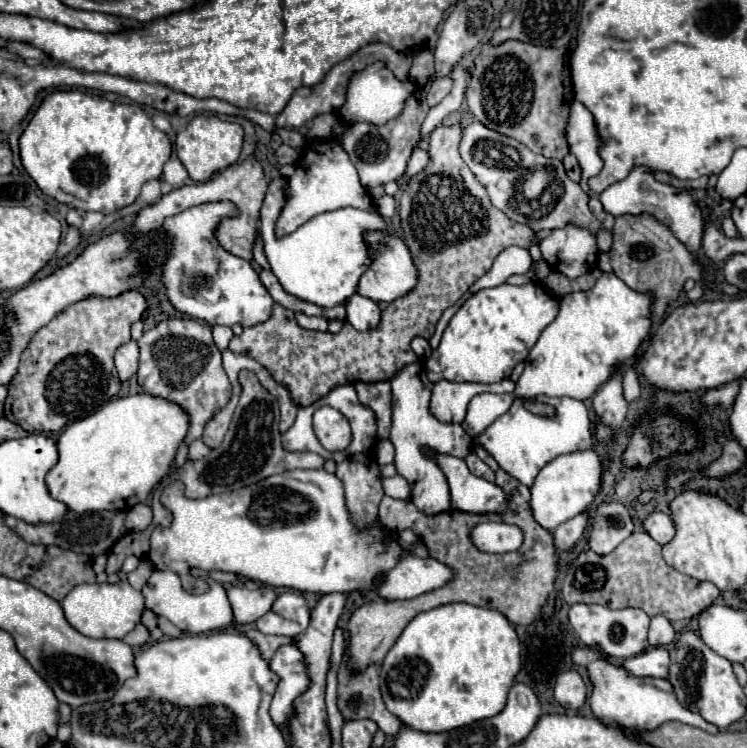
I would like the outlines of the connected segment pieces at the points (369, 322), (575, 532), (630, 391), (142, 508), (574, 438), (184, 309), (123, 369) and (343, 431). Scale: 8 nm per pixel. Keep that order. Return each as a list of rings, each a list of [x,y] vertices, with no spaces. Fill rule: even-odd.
[[[354,294],[354,296],[350,296],[350,300],[346,300],[346,312],[348,312],[346,320],[356,330],[370,330],[380,322],[378,304],[360,294]]]
[[[588,512],[586,514],[578,514],[570,520],[566,520],[564,524],[560,524],[554,530],[554,546],[558,552],[570,552],[574,548],[574,544],[578,542],[578,538],[582,536],[584,528],[588,522]]]
[[[628,368],[628,372],[624,374],[624,398],[628,402],[640,400],[640,382],[638,382],[638,372],[634,368]]]
[[[136,504],[126,514],[126,528],[130,532],[142,532],[152,522],[152,510],[146,504]]]
[[[540,396],[538,400],[552,404],[556,408],[556,416],[554,418],[534,416],[524,408],[524,400],[514,400],[514,404],[504,416],[500,416],[492,426],[488,426],[480,436],[474,438],[474,442],[480,442],[494,456],[494,460],[502,470],[520,480],[524,486],[534,484],[534,478],[550,460],[562,454],[590,450],[594,444],[592,422],[588,418],[584,402],[566,396],[564,398]]]
[[[230,200],[200,204],[164,220],[160,228],[166,252],[166,260],[162,264],[162,284],[170,304],[182,314],[204,320],[210,326],[254,326],[270,318],[274,300],[270,300],[270,294],[250,262],[228,254],[218,244],[216,230],[226,216],[238,216],[238,208],[234,208]]]
[[[130,340],[116,350],[114,364],[120,380],[130,380],[138,372],[138,356],[140,356],[140,348],[136,340]]]
[[[322,406],[314,412],[314,432],[326,450],[344,450],[350,444],[350,422],[342,412]]]

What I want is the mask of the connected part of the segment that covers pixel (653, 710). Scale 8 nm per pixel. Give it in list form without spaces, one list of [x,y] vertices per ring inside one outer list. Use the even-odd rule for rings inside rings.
[[[574,646],[572,648],[572,662],[576,666],[584,666],[590,674],[592,682],[592,696],[590,696],[590,708],[596,718],[610,726],[620,728],[658,728],[660,724],[668,720],[678,720],[682,724],[690,724],[696,728],[702,728],[706,732],[716,732],[714,724],[702,720],[698,712],[690,712],[686,706],[678,704],[678,698],[674,696],[672,686],[668,680],[652,680],[652,678],[638,678],[630,676],[626,668],[616,666],[608,660],[608,656],[602,652],[602,648],[586,648],[586,646]]]

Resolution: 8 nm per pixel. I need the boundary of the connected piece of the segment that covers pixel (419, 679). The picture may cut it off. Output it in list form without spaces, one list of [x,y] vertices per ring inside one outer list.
[[[444,604],[420,612],[404,628],[380,666],[380,692],[386,708],[398,720],[420,732],[448,732],[476,720],[492,718],[506,706],[506,694],[520,672],[520,642],[508,620],[496,612],[472,604]]]

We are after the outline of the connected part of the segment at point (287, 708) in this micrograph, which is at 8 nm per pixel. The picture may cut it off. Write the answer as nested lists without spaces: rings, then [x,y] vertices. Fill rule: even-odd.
[[[296,644],[282,646],[270,660],[270,668],[280,676],[270,716],[274,724],[284,730],[288,728],[290,718],[294,718],[294,700],[310,688],[310,676],[306,672],[306,660],[302,660],[302,652],[298,652]]]

